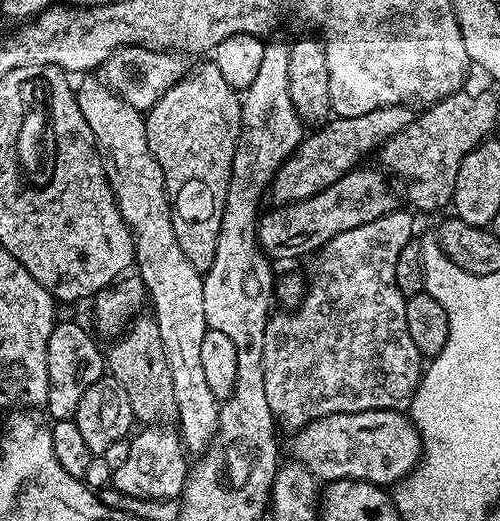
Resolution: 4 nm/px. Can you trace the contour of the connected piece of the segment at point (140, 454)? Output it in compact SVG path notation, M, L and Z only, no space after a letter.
M147 425L130 438L129 459L113 472L113 485L130 497L147 497L150 501L175 499L188 488L188 454L176 430L167 425Z

